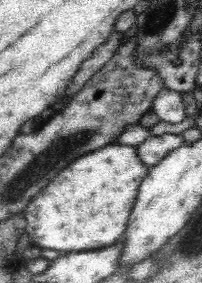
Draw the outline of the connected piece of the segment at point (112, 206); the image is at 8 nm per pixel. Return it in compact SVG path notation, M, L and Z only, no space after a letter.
M114 143L92 151L72 161L32 198L22 215L28 221L25 233L45 252L94 251L117 243L126 231L140 181L147 173L134 146Z

